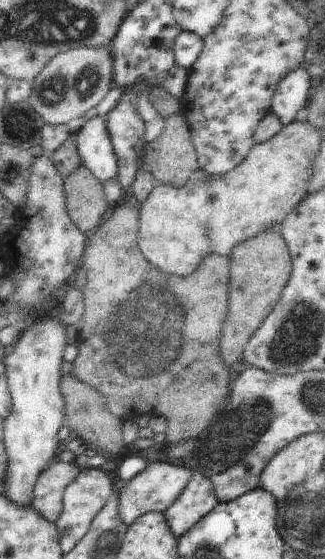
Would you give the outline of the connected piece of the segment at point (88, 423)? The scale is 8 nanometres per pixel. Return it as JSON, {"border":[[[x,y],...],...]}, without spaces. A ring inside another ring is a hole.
{"border":[[[73,372],[61,377],[60,391],[65,405],[64,425],[71,429],[73,436],[83,437],[85,442],[97,447],[108,459],[120,453],[125,445],[121,430],[123,421],[112,417],[105,404],[104,396],[94,387],[78,379]]]}

